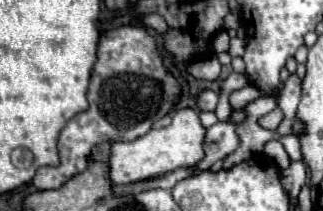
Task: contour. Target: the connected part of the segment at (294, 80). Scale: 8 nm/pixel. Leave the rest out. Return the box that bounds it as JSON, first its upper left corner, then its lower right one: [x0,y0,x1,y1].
[279,74,301,134]

